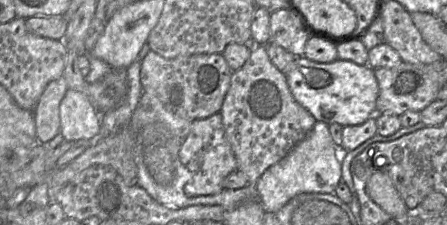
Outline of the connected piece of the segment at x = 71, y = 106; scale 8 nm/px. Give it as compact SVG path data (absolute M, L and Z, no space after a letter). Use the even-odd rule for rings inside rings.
M68 89L60 103L60 133L66 141L88 140L101 128L101 115L88 97Z

